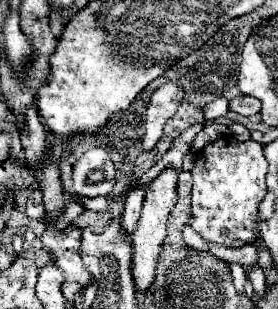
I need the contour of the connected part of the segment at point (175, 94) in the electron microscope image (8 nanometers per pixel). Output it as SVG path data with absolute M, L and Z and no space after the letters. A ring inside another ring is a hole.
M168 82L160 86L152 98L146 112L146 136L142 140L142 150L148 152L162 138L162 128L170 116L174 116L176 108L182 102L182 88L178 82Z

